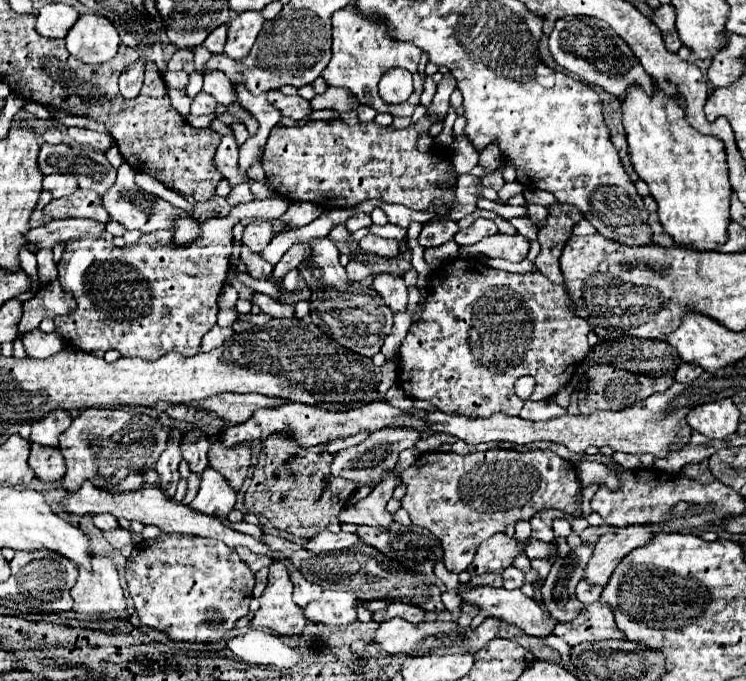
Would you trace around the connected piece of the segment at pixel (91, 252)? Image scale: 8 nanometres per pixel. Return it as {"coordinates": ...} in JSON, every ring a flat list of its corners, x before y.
{"coordinates":[[282,196,238,204,230,210,228,216,198,220,200,234,186,246,176,246,172,242,176,228,144,234,138,242,134,242,134,246,126,248,118,248,102,238,86,238,66,244,64,254,58,262,58,280,62,288,76,298,78,306,74,312,54,318,56,332,70,346,84,352,118,350,122,356,138,356,148,362,158,360,172,350,182,356,194,356,200,348,202,336,216,324,216,298,228,272,228,256,232,254,232,226,242,218,278,220,286,210,288,200]]}

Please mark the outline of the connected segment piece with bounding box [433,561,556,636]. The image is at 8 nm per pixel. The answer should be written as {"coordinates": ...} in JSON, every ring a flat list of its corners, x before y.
{"coordinates":[[442,561,436,562,433,571,436,577,446,584,448,590,456,590,458,596,466,604,472,604,478,610,476,616,474,616,474,620,472,620,472,628,476,628,478,624,482,624,488,616,496,616,496,618,502,618,508,624,516,624,518,628,522,628,530,636,546,636,546,634,552,634,552,630,556,626,556,620,548,618,538,608,538,604,534,602,534,598,524,596,520,590,506,590,506,588,494,588,494,586,474,586,474,588,468,588,468,586,464,586,458,580,458,576,455,573,449,572,446,569]]}

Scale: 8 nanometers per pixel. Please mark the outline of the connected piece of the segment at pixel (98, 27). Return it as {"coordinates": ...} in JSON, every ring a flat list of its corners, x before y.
{"coordinates":[[98,14,80,16,64,40,68,52,86,64,108,62,116,56,120,46,114,24]]}

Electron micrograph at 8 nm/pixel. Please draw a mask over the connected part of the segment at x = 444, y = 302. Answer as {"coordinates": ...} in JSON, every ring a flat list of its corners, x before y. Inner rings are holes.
{"coordinates":[[454,260,450,264,442,264,440,268,436,268,430,276,430,288,428,288,428,296,422,304,422,312,420,312,420,320,414,322,406,334,406,338,402,340,402,346,400,346,400,372,398,372,398,384,404,388,404,392,410,396,410,398,420,398,420,400,426,400,430,404,434,404,438,410,446,412,446,414,462,414,462,416,492,416,492,414,508,414,508,416,518,416,522,406,524,406,524,400,520,400,516,394,514,394,514,382,520,378,520,376,534,376,536,378,536,388,530,396,530,400,546,400,546,398,552,398,562,386,568,384,568,380,572,378,576,366,586,358,586,354,590,352,590,344,586,340,590,332,590,326,588,326,588,320,584,320,582,316,578,316,572,308,572,302,570,302,570,296,568,296,568,290,566,286,562,284,554,284,550,280,546,280,546,276,542,272,526,272,526,274,510,274,510,272,504,272,504,270,496,270,496,268,490,268,490,266,484,266,480,260]]}

